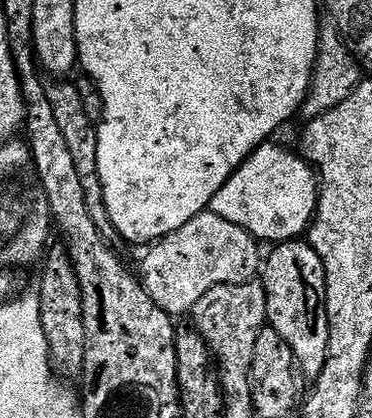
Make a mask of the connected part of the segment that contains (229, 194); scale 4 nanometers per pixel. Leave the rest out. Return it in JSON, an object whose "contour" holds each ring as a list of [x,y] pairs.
{"contour":[[[275,143],[261,145],[212,195],[209,212],[238,224],[259,242],[281,243],[301,238],[308,216],[319,212],[320,181],[301,156],[285,153]]]}

